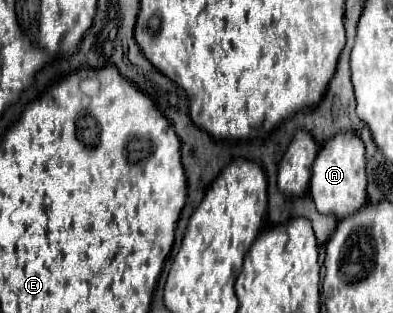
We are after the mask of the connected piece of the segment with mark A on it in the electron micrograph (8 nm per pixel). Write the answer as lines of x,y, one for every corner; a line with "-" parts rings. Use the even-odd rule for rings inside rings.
341,132
329,138
319,150
309,184
311,198
321,214
345,218
357,212
367,202
367,176
365,176
365,146
355,132

